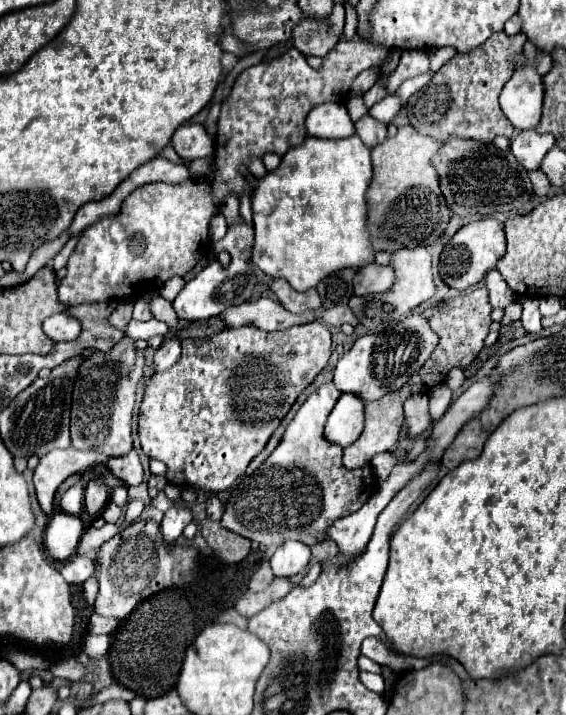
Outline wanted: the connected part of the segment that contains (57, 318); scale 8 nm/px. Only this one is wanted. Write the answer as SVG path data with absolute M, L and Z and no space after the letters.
M60 312L60 314L54 314L50 316L46 322L44 322L44 332L48 338L52 338L54 342L66 342L66 340L76 340L78 334L80 334L80 322L78 318L66 314L66 312Z

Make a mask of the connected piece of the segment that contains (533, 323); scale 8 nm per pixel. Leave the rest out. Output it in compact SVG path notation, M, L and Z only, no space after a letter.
M524 298L522 300L522 312L524 312L524 318L522 318L522 326L526 332L540 332L542 330L542 314L538 310L538 298Z

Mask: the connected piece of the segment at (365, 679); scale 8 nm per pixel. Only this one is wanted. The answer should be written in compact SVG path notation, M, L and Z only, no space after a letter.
M360 672L360 680L366 688L374 690L376 694L384 692L384 678L380 674L372 674L372 672Z

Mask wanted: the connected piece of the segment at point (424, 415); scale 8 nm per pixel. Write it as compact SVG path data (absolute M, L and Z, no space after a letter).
M426 394L410 396L404 402L404 418L408 426L408 438L424 434L432 426L432 420L428 414L428 396Z

